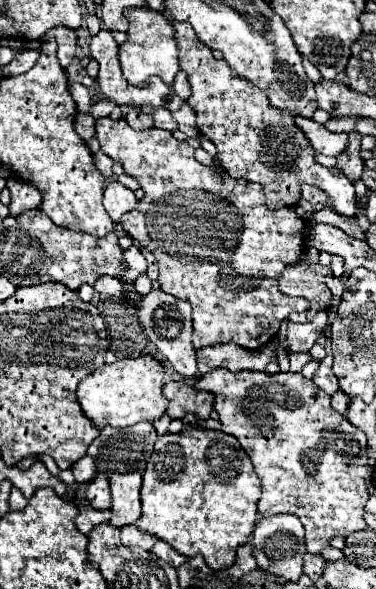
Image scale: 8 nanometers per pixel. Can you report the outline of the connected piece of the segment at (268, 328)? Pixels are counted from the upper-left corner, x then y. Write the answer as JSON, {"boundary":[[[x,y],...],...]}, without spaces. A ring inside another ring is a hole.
{"boundary":[[[98,118],[96,120],[96,138],[100,142],[100,148],[102,152],[106,152],[112,160],[118,160],[124,164],[124,172],[134,176],[140,184],[140,188],[144,190],[144,198],[138,202],[138,206],[124,214],[120,218],[120,224],[124,228],[124,232],[128,236],[132,236],[136,242],[140,242],[140,246],[148,248],[154,256],[156,256],[156,262],[160,266],[160,276],[158,276],[158,282],[160,282],[160,288],[168,294],[174,294],[176,298],[182,298],[182,300],[188,300],[194,308],[192,312],[192,320],[194,320],[194,334],[192,334],[192,342],[194,342],[194,348],[204,348],[204,346],[212,346],[212,344],[224,344],[224,342],[234,342],[242,348],[260,348],[264,344],[268,344],[274,334],[278,332],[280,324],[292,314],[292,312],[304,312],[308,310],[308,300],[304,298],[294,298],[294,296],[288,296],[288,294],[282,294],[278,290],[278,278],[280,274],[284,272],[286,266],[290,266],[292,262],[298,262],[300,260],[300,254],[302,250],[306,248],[306,238],[304,238],[304,228],[306,228],[306,222],[296,214],[296,208],[294,206],[284,206],[280,210],[268,210],[266,204],[264,204],[264,192],[262,188],[256,184],[256,182],[246,182],[246,180],[232,180],[222,168],[212,168],[212,166],[206,166],[206,164],[200,164],[196,158],[194,158],[194,148],[188,144],[188,142],[178,142],[170,132],[166,130],[160,130],[160,128],[150,128],[150,130],[132,130],[126,120],[112,120],[112,118]],[[224,276],[242,276],[242,278],[248,278],[252,280],[252,284],[244,284],[244,286],[254,286],[252,290],[234,290],[236,286],[234,284],[222,284],[222,278]]]}

